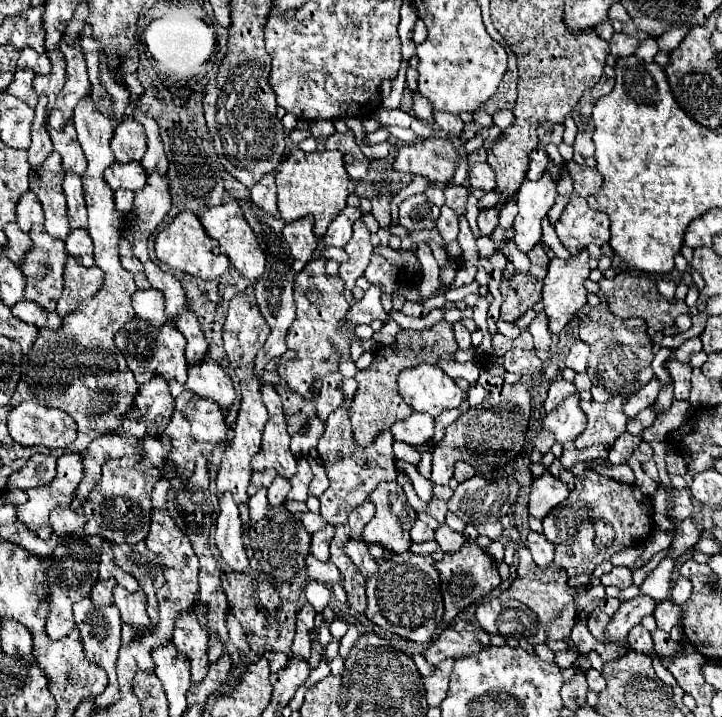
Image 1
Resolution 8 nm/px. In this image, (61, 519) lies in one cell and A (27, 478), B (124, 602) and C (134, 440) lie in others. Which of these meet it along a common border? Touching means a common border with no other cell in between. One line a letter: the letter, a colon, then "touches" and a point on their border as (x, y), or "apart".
A: apart
B: apart
C: touches (73, 509)

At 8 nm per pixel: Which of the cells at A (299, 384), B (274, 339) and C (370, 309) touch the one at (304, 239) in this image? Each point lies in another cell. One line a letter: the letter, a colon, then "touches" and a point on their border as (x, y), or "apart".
A: touches (305, 265)
B: touches (289, 248)
C: apart

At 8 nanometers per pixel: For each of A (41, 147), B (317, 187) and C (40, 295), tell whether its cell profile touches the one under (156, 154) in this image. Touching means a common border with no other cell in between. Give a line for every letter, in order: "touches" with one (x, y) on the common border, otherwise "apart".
A: apart
B: apart
C: apart

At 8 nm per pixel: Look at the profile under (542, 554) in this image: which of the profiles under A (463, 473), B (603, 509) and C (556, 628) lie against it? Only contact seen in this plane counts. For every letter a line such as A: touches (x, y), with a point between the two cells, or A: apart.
A: apart
B: touches (553, 545)
C: touches (533, 559)

